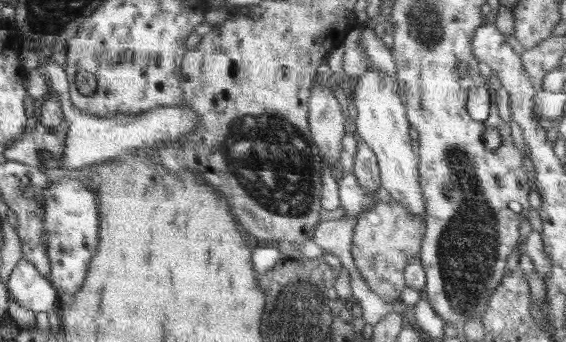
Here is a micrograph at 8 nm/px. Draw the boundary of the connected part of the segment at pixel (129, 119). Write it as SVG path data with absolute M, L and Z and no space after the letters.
M51 58L47 63L43 64L42 71L45 73L47 80L50 82L50 88L55 91L61 101L61 110L63 117L68 123L67 137L65 137L65 149L63 149L63 159L59 163L59 167L66 170L79 170L85 166L91 166L91 164L99 164L101 162L107 162L113 159L130 157L134 151L139 149L151 149L156 142L168 140L177 141L180 144L180 152L182 147L182 141L179 141L179 137L191 133L191 129L197 127L197 121L199 121L199 114L191 110L189 106L167 106L166 108L153 108L146 112L139 112L138 114L123 114L115 115L108 118L100 118L92 115L85 115L77 109L70 97L69 97L69 83L66 75L66 70L57 65Z

